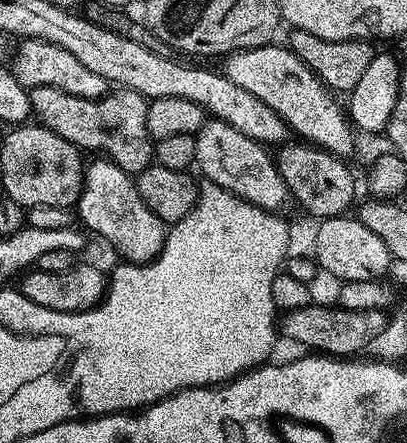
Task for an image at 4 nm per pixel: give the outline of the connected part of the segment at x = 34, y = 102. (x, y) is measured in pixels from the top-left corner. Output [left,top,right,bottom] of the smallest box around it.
[28,86,154,174]

